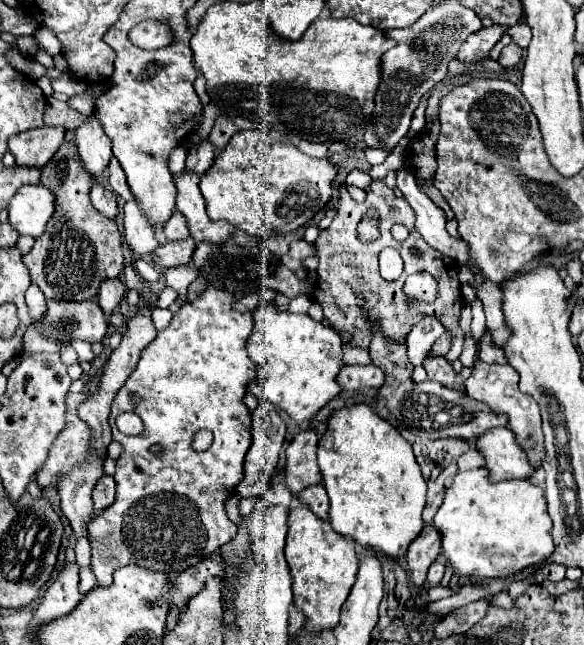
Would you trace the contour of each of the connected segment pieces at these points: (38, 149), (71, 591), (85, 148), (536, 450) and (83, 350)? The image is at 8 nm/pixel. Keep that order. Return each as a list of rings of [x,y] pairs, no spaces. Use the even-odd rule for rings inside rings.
[[[40,127],[16,133],[8,139],[8,149],[16,157],[16,165],[42,169],[64,141],[62,127]]]
[[[70,561],[60,569],[56,581],[48,587],[42,603],[38,605],[38,611],[36,611],[36,617],[34,617],[30,629],[34,629],[36,625],[42,625],[42,623],[48,623],[52,619],[68,615],[82,599],[78,583],[80,583],[78,563]]]
[[[92,115],[86,125],[76,129],[74,139],[84,165],[98,177],[108,167],[108,161],[112,157],[112,151],[110,151],[112,143],[102,131],[102,125],[98,123],[98,119]]]
[[[478,359],[464,385],[466,385],[466,393],[472,399],[486,403],[492,411],[502,411],[502,413],[508,415],[510,429],[516,435],[518,443],[524,447],[530,463],[540,467],[542,459],[544,459],[544,435],[542,435],[540,407],[536,405],[536,401],[530,395],[524,395],[518,389],[518,375],[516,375],[516,371],[512,371],[512,367],[508,367],[508,365],[488,365],[488,363]]]
[[[70,341],[70,345],[74,347],[74,351],[78,353],[78,363],[82,361],[92,361],[94,359],[94,353],[90,349],[88,343],[82,343],[82,341]]]

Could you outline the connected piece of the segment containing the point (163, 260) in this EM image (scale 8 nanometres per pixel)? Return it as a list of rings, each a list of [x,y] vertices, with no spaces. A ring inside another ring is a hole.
[[[188,237],[182,241],[168,241],[164,245],[158,245],[150,257],[158,267],[178,267],[178,265],[188,265],[192,261],[194,249],[196,243],[192,237]]]

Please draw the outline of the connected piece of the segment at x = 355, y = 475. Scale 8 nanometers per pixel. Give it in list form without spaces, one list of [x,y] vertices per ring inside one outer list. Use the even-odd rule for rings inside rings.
[[[350,405],[334,411],[326,433],[318,443],[318,465],[324,477],[324,487],[330,497],[330,525],[336,533],[354,539],[362,547],[382,551],[396,561],[404,559],[408,543],[420,535],[424,521],[422,509],[426,505],[426,483],[414,459],[410,443],[384,419],[380,419],[368,405]]]

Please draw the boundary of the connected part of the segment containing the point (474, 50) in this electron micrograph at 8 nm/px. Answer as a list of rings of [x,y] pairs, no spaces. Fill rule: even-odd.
[[[492,25],[492,27],[482,27],[478,33],[472,33],[464,45],[458,51],[458,59],[464,63],[478,63],[480,59],[488,57],[490,49],[502,39],[506,31],[506,25]]]

